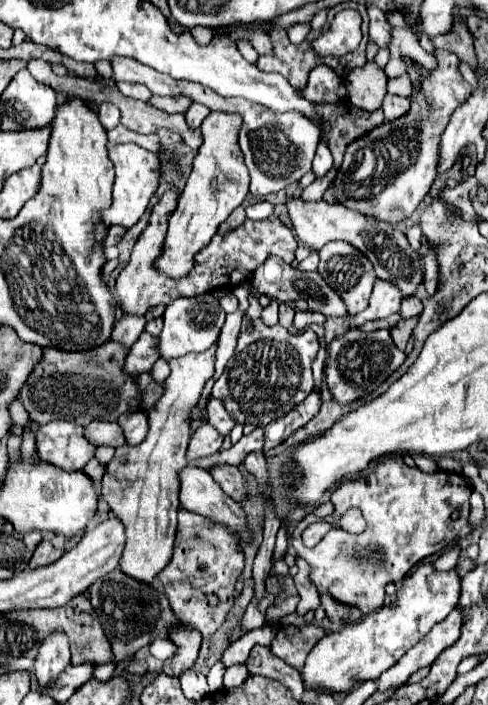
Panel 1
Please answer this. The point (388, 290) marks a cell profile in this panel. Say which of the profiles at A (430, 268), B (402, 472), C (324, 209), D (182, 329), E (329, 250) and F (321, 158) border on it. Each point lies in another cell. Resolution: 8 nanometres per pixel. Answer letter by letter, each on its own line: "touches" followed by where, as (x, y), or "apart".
A: apart
B: apart
C: touches (393, 284)
D: apart
E: touches (369, 298)
F: apart

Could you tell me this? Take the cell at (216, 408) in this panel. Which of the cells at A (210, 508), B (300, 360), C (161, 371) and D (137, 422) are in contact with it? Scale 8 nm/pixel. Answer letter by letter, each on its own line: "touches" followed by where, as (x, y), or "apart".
A: apart
B: touches (224, 407)
C: apart
D: apart

